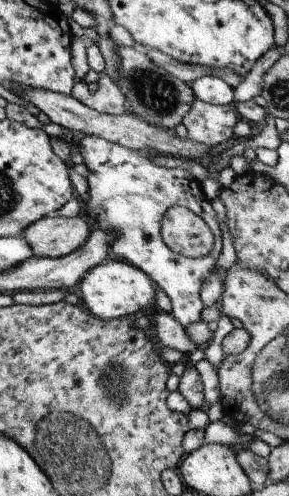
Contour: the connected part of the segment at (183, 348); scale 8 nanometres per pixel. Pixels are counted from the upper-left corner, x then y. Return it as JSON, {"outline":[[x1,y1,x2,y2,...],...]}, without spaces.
{"outline":[[170,312,156,314,152,322,152,329,155,330,156,339,164,347,176,349,183,354,191,353,197,349,197,345,185,332,185,327]]}

